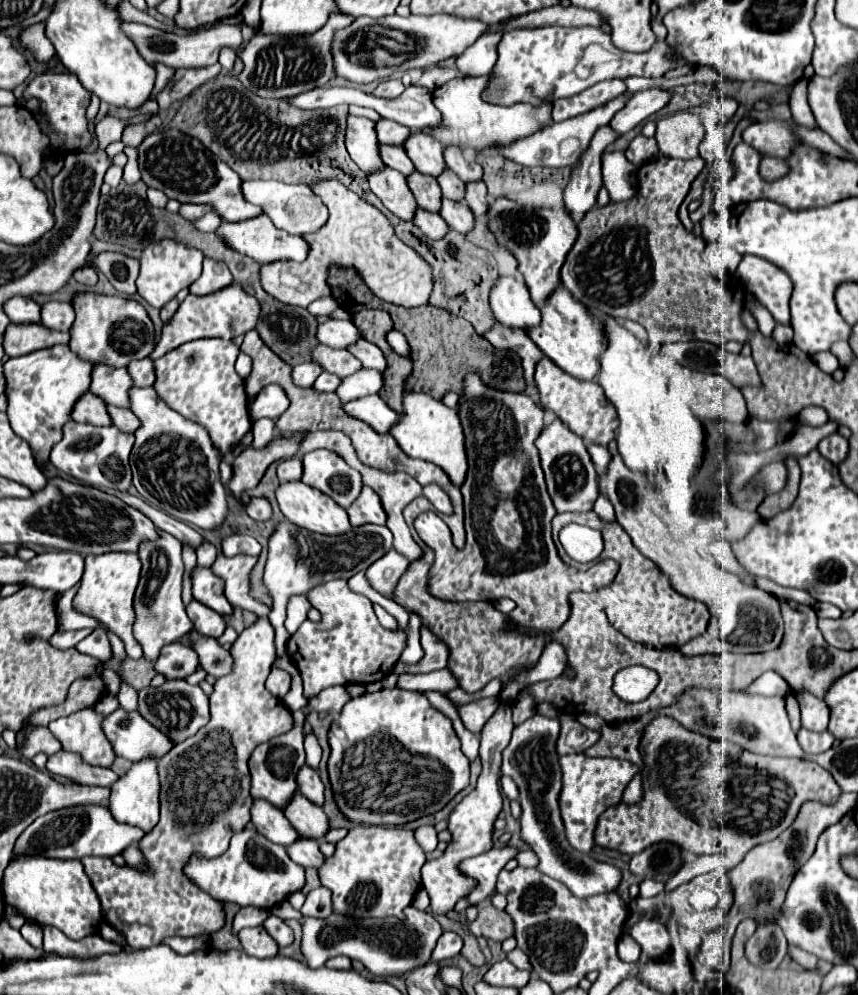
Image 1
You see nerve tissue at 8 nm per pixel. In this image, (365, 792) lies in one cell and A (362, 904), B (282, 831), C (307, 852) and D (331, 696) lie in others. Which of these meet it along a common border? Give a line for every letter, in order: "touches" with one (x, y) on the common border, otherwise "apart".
A: touches (385, 825)
B: apart
C: apart
D: touches (342, 708)

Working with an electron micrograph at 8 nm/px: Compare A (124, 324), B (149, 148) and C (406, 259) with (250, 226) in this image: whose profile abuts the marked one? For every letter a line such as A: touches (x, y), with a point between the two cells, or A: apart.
A: apart
B: touches (241, 219)
C: touches (289, 259)

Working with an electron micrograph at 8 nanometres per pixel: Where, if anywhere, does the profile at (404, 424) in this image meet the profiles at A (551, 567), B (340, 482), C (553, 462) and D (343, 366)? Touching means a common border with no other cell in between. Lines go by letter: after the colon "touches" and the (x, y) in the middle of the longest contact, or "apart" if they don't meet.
A: touches (464, 446)
B: apart
C: apart
D: apart

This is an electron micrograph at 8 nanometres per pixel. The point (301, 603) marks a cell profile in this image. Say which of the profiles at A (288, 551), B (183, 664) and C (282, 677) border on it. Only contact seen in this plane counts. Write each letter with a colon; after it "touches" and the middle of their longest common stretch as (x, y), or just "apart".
A: touches (285, 610)
B: apart
C: apart

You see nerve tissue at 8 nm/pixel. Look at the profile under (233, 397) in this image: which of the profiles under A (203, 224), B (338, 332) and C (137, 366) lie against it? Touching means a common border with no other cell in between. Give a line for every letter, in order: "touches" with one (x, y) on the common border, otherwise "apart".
A: apart
B: apart
C: touches (154, 373)

